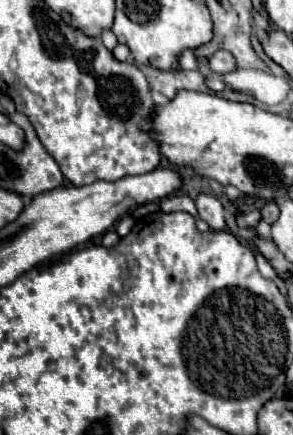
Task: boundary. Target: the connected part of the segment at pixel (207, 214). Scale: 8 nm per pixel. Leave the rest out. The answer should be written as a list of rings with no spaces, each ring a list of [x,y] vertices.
[[[200,193],[196,197],[196,207],[198,207],[198,217],[204,219],[212,229],[224,229],[226,223],[224,223],[224,209],[220,205],[220,201],[212,195],[204,195]]]

